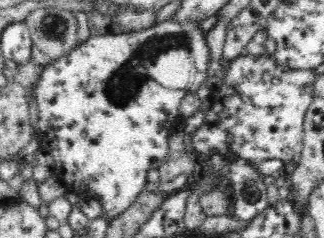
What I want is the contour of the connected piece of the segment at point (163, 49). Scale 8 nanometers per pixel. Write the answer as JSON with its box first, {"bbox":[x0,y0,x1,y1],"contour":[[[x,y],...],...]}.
{"bbox":[34,17,210,220],"contour":[[[172,17],[157,23],[150,28],[136,32],[123,32],[122,34],[109,33],[107,35],[92,34],[87,40],[75,46],[67,55],[49,61],[41,71],[39,81],[34,87],[34,98],[37,101],[38,126],[40,150],[51,155],[54,160],[54,175],[61,181],[68,191],[81,189],[91,191],[93,199],[97,200],[109,220],[113,220],[125,213],[144,190],[147,180],[147,173],[150,169],[158,169],[167,159],[169,154],[169,138],[179,121],[179,105],[182,99],[189,93],[195,92],[203,84],[206,77],[207,63],[210,60],[210,51],[206,42],[206,35],[199,29],[199,22],[185,21],[177,23]]]}

